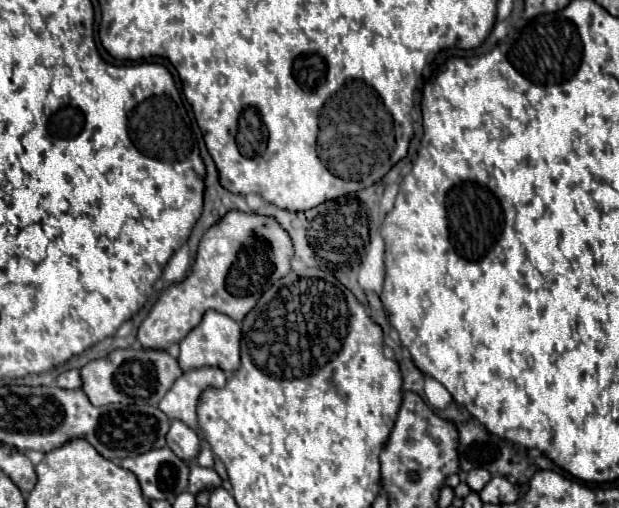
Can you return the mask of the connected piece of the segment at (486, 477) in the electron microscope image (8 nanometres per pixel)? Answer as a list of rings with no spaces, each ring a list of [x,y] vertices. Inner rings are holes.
[[[475,468],[467,474],[467,484],[473,492],[479,492],[489,480],[491,480],[491,474],[485,468]]]

